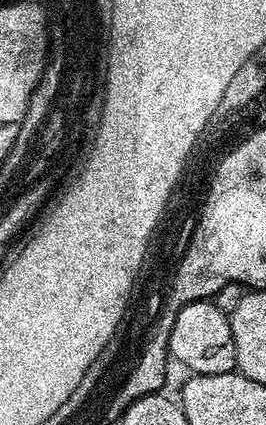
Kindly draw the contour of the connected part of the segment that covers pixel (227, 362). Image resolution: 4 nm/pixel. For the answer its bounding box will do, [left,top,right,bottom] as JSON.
[168,301,236,375]

